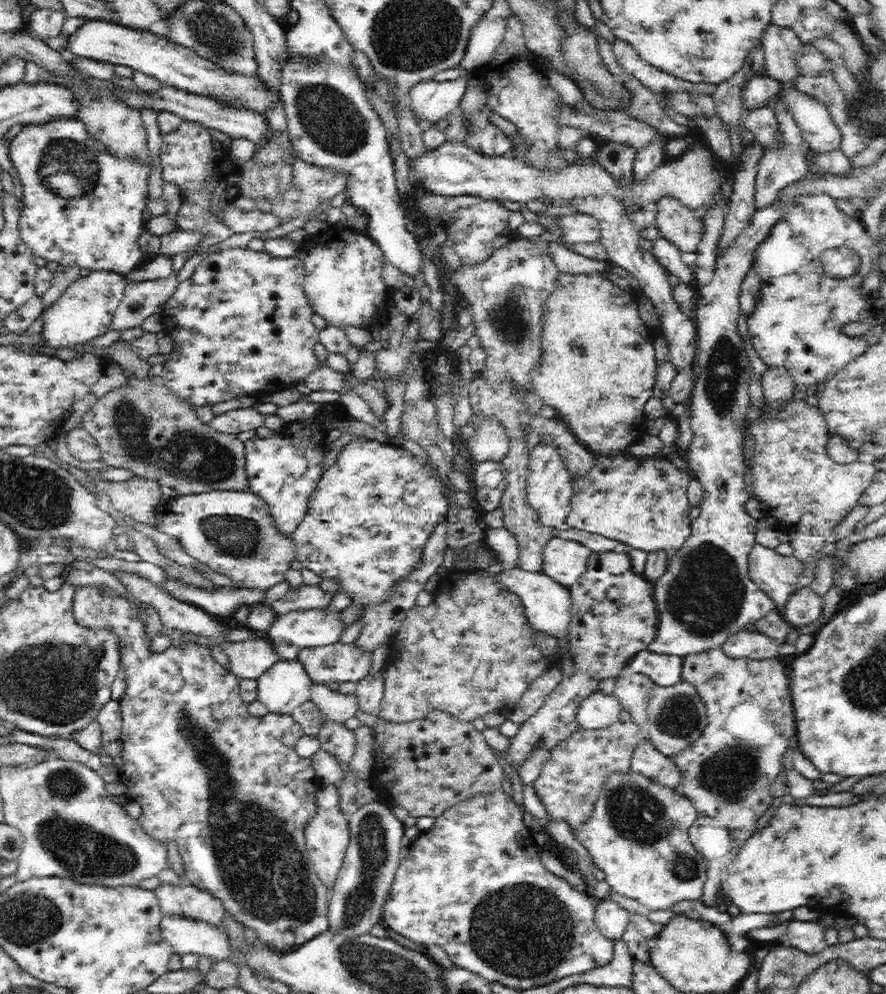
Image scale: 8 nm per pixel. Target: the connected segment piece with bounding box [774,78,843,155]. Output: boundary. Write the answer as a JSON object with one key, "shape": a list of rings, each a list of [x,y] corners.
{"shape":[[[776,78],[776,80],[780,85],[778,92],[774,96],[777,104],[782,104],[780,105],[782,112],[790,115],[796,121],[803,140],[812,147],[812,150],[817,155],[827,155],[835,150],[841,150],[843,134],[834,122],[829,106],[825,102],[818,100],[815,96],[802,92],[801,88],[798,88],[796,79],[782,81],[782,78]]]}

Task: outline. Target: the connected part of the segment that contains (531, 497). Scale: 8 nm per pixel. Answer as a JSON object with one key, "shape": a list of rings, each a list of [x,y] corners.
{"shape":[[[540,442],[529,451],[525,482],[525,502],[534,510],[538,524],[544,528],[553,528],[566,521],[571,512],[570,472],[562,463],[562,459],[554,447]]]}

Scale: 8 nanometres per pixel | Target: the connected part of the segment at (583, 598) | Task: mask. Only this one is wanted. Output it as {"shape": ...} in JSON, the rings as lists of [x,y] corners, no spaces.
{"shape":[[[628,551],[618,554],[618,552],[606,552],[606,553],[596,553],[591,552],[589,558],[588,568],[586,572],[580,576],[576,583],[570,586],[569,588],[571,598],[570,598],[570,623],[569,623],[569,632],[568,637],[569,639],[569,650],[572,651],[572,661],[573,666],[570,672],[566,673],[560,684],[556,686],[556,688],[546,697],[545,703],[542,705],[542,708],[538,709],[538,712],[534,716],[531,716],[526,722],[521,724],[520,730],[514,735],[514,738],[511,738],[511,746],[509,751],[504,754],[509,762],[520,763],[526,758],[527,752],[530,752],[530,748],[534,746],[534,742],[538,740],[538,738],[542,738],[546,741],[547,746],[550,749],[554,748],[554,745],[558,744],[559,741],[566,740],[567,736],[570,736],[572,732],[576,728],[579,727],[577,720],[575,719],[575,711],[578,706],[578,702],[582,700],[582,698],[586,698],[588,694],[592,694],[592,692],[598,692],[601,684],[604,682],[609,682],[609,680],[616,680],[622,672],[624,672],[632,660],[636,658],[637,654],[640,651],[644,651],[652,646],[652,643],[658,638],[658,631],[657,628],[659,627],[659,612],[658,612],[658,605],[655,601],[655,592],[654,592],[654,584],[648,580],[646,577],[639,575],[633,571],[631,557],[628,554]]]}

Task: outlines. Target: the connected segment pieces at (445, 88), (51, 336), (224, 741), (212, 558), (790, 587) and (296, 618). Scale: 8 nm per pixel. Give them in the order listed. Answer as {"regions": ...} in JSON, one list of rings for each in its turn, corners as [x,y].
{"regions":[[[[469,71],[468,76],[458,76],[456,80],[429,81],[414,86],[409,95],[413,112],[425,122],[458,116],[459,104],[464,98],[472,75]]],[[[109,270],[90,271],[90,273],[84,277],[79,276],[72,284],[68,284],[61,298],[45,312],[43,337],[49,342],[48,345],[58,349],[59,347],[68,345],[86,343],[88,340],[96,338],[96,336],[103,335],[114,313],[120,306],[122,299],[126,296],[127,288],[128,283],[126,282],[125,275],[120,272]]],[[[79,586],[75,587],[73,615],[82,625],[88,625],[94,629],[110,628],[118,630],[122,634],[121,648],[124,648],[121,662],[125,666],[125,680],[127,689],[120,700],[123,712],[123,725],[121,739],[123,740],[123,751],[121,754],[122,782],[128,786],[128,799],[138,802],[141,805],[142,813],[137,818],[150,836],[168,843],[170,840],[177,842],[177,849],[182,858],[185,874],[183,879],[186,883],[196,884],[199,889],[207,890],[214,898],[222,900],[225,909],[239,923],[246,928],[255,931],[258,944],[272,950],[276,955],[288,955],[296,952],[298,948],[304,947],[306,943],[313,941],[323,932],[328,930],[327,905],[331,893],[322,885],[317,874],[311,870],[311,862],[306,851],[306,827],[317,815],[317,794],[313,789],[315,768],[311,757],[302,758],[296,753],[294,747],[296,741],[305,735],[304,729],[293,719],[291,713],[273,713],[264,717],[255,717],[250,714],[249,703],[240,698],[241,678],[228,668],[216,662],[212,656],[210,647],[186,643],[181,647],[170,645],[161,653],[153,653],[148,648],[151,643],[144,638],[145,622],[141,621],[140,601],[132,598],[130,602],[120,595],[112,595],[111,590],[97,587]]],[[[212,491],[200,492],[186,496],[177,496],[163,510],[163,516],[157,522],[157,529],[174,539],[181,550],[195,561],[204,562],[212,571],[231,576],[241,582],[244,588],[261,588],[268,590],[278,582],[285,580],[286,570],[291,569],[295,560],[295,545],[292,539],[279,538],[275,525],[269,517],[266,504],[250,492]]],[[[754,542],[750,554],[749,575],[760,589],[772,599],[774,609],[780,613],[786,608],[787,602],[793,594],[804,590],[814,580],[814,570],[816,570],[815,562],[804,562],[794,555],[783,556],[775,549],[769,550],[763,544]]],[[[312,608],[292,610],[277,615],[272,627],[265,633],[276,646],[281,641],[301,647],[325,647],[342,640],[346,622],[342,610]]]]}

